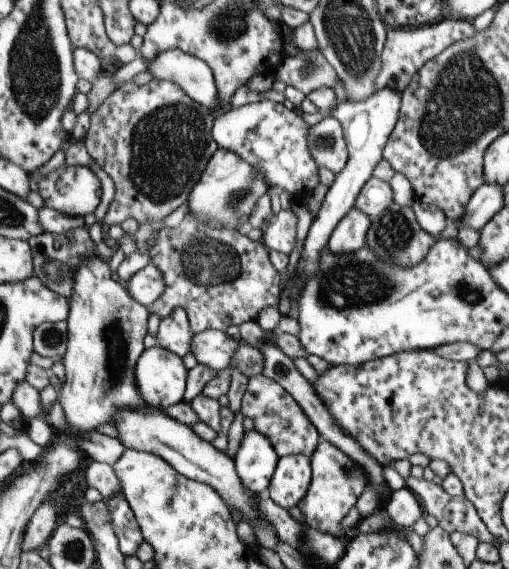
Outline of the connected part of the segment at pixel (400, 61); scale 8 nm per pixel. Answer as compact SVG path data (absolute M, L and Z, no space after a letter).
M442 16L431 24L414 28L386 28L386 38L380 53L380 69L374 81L376 91L383 88L405 89L412 75L427 61L439 55L452 43L470 38L476 29L471 20Z

